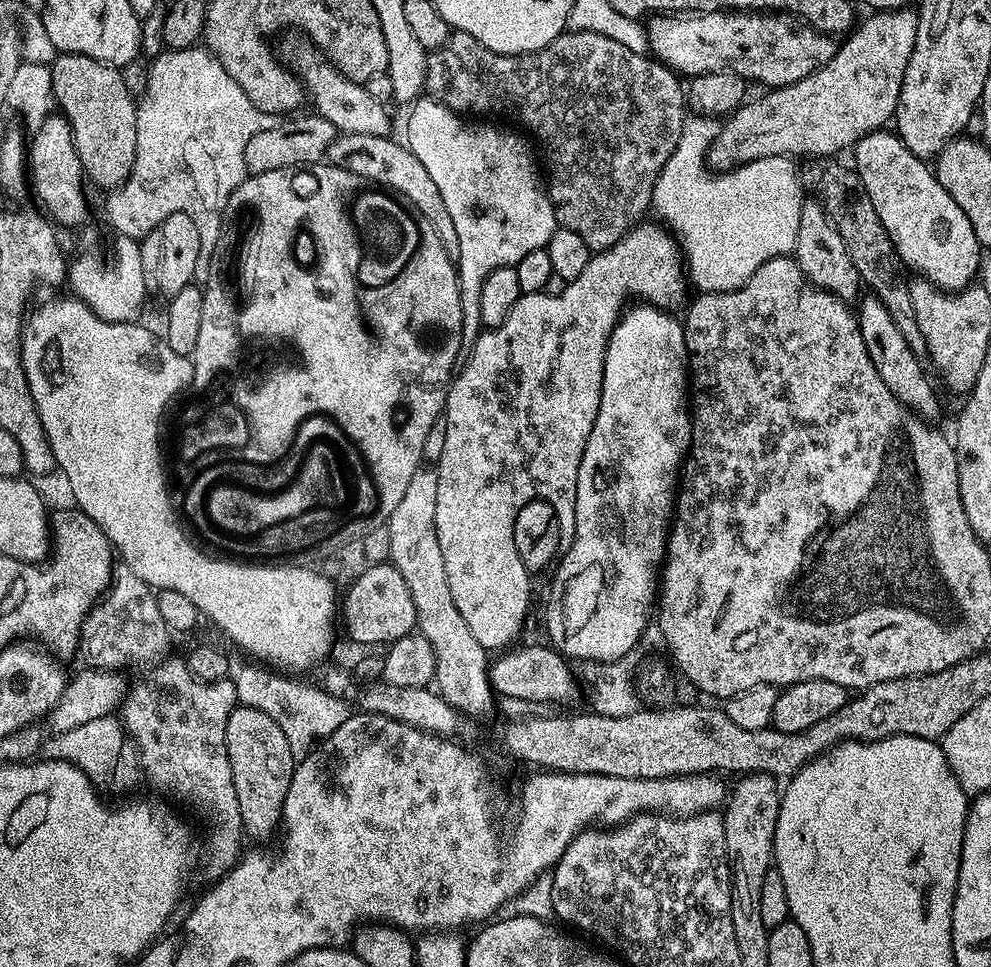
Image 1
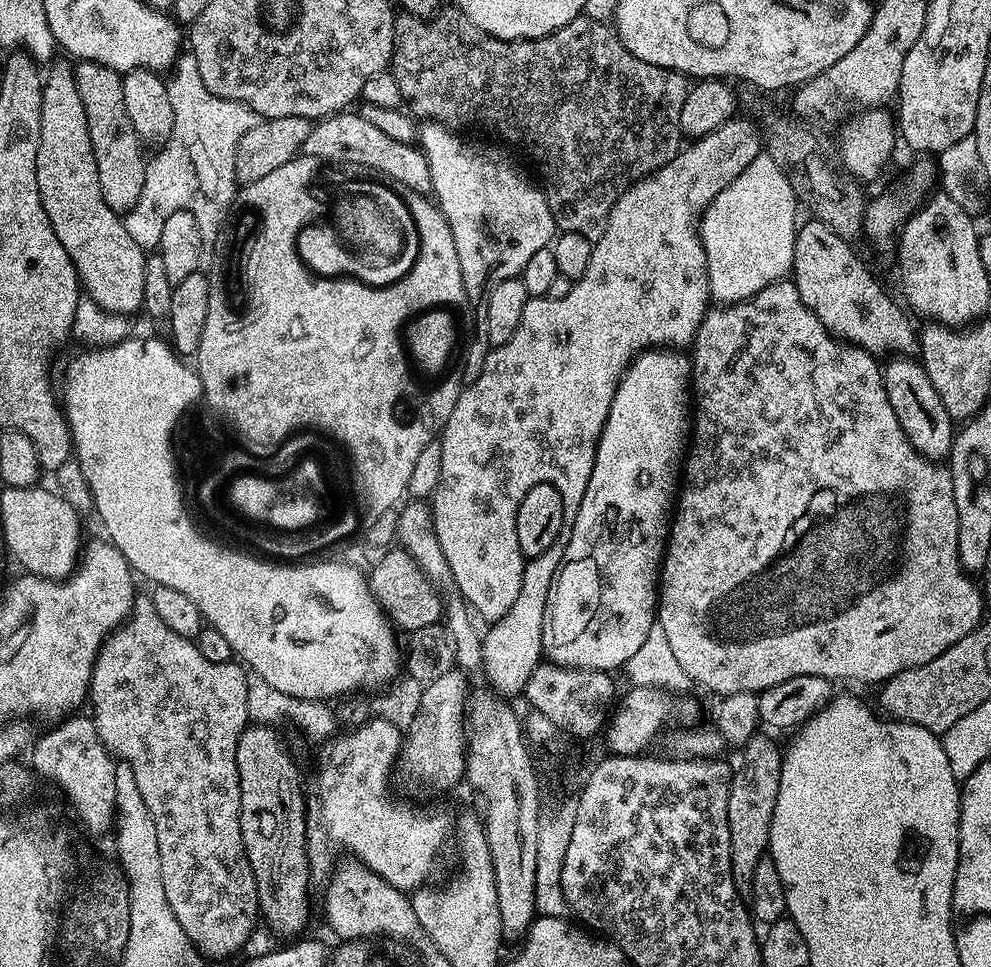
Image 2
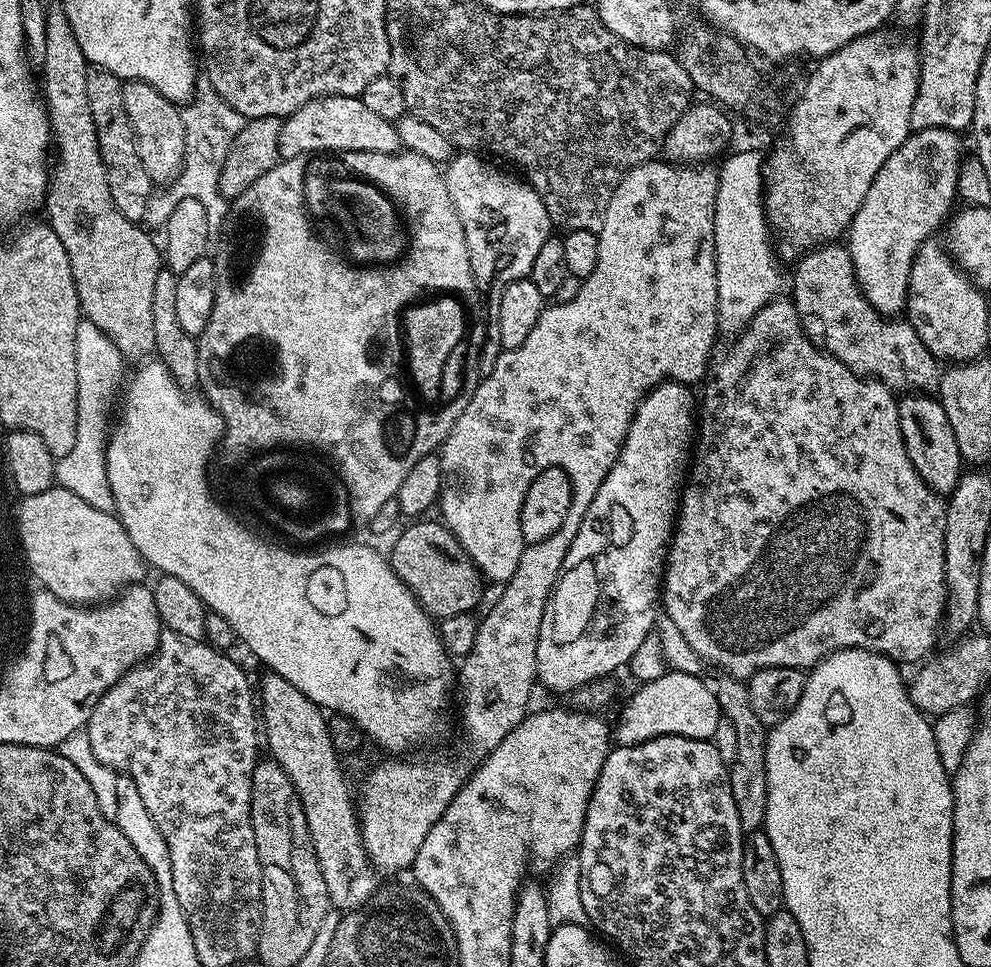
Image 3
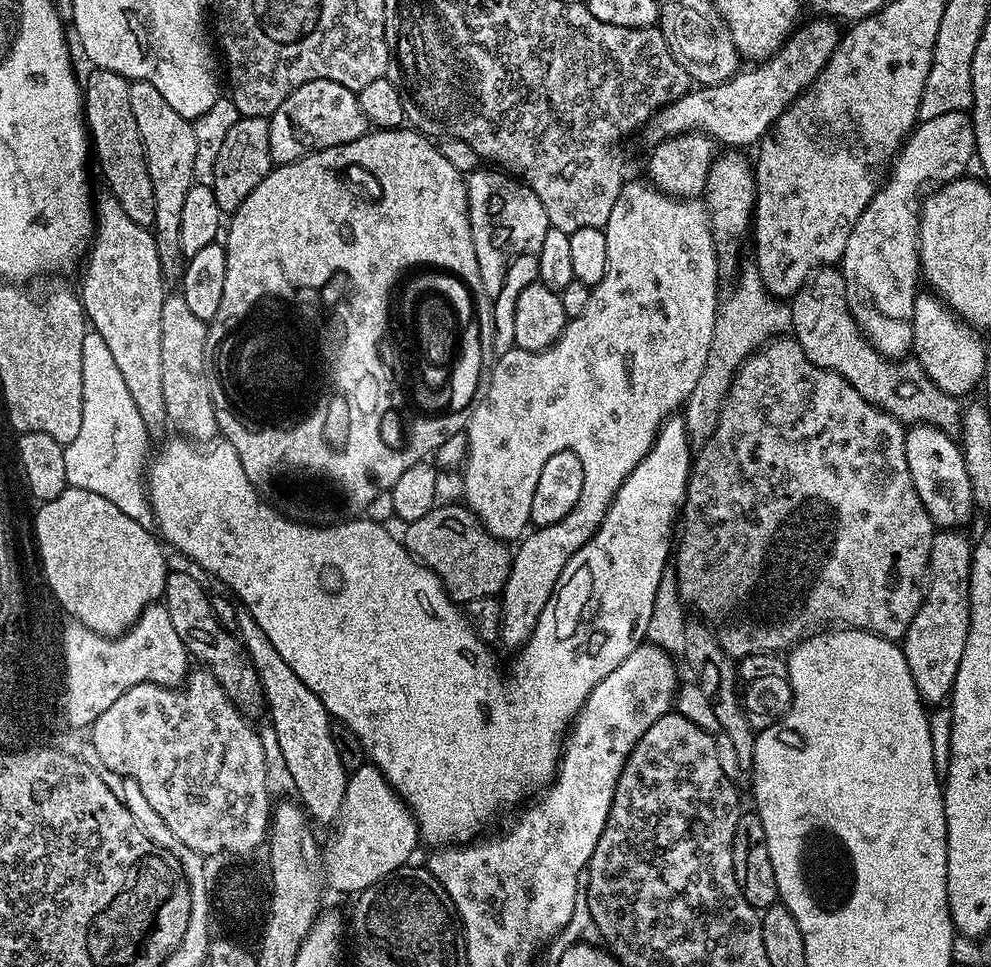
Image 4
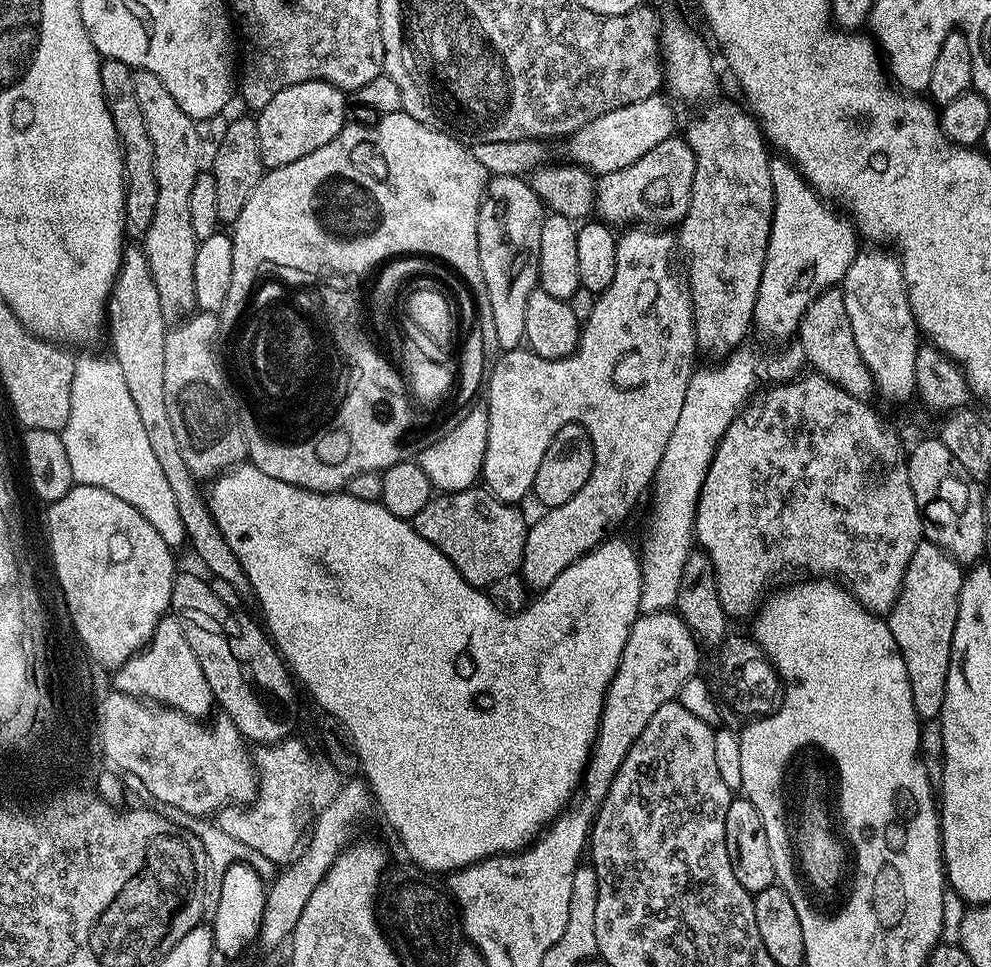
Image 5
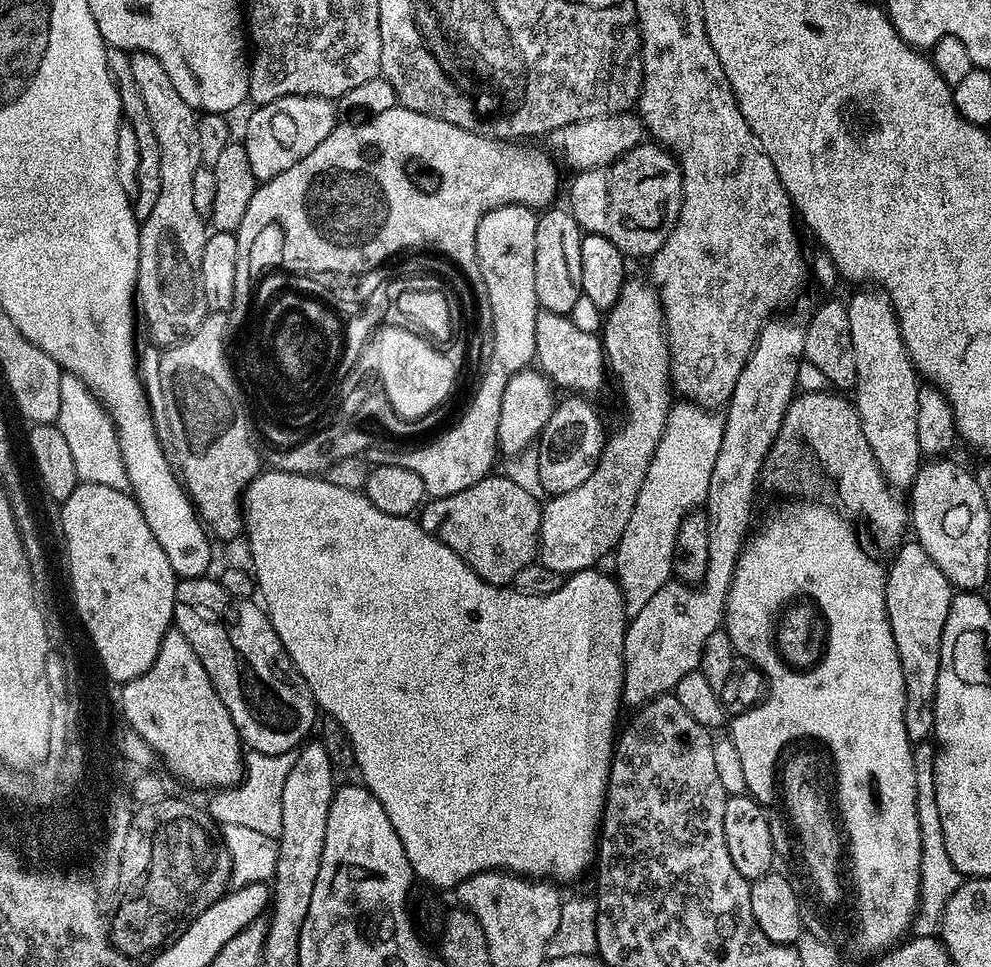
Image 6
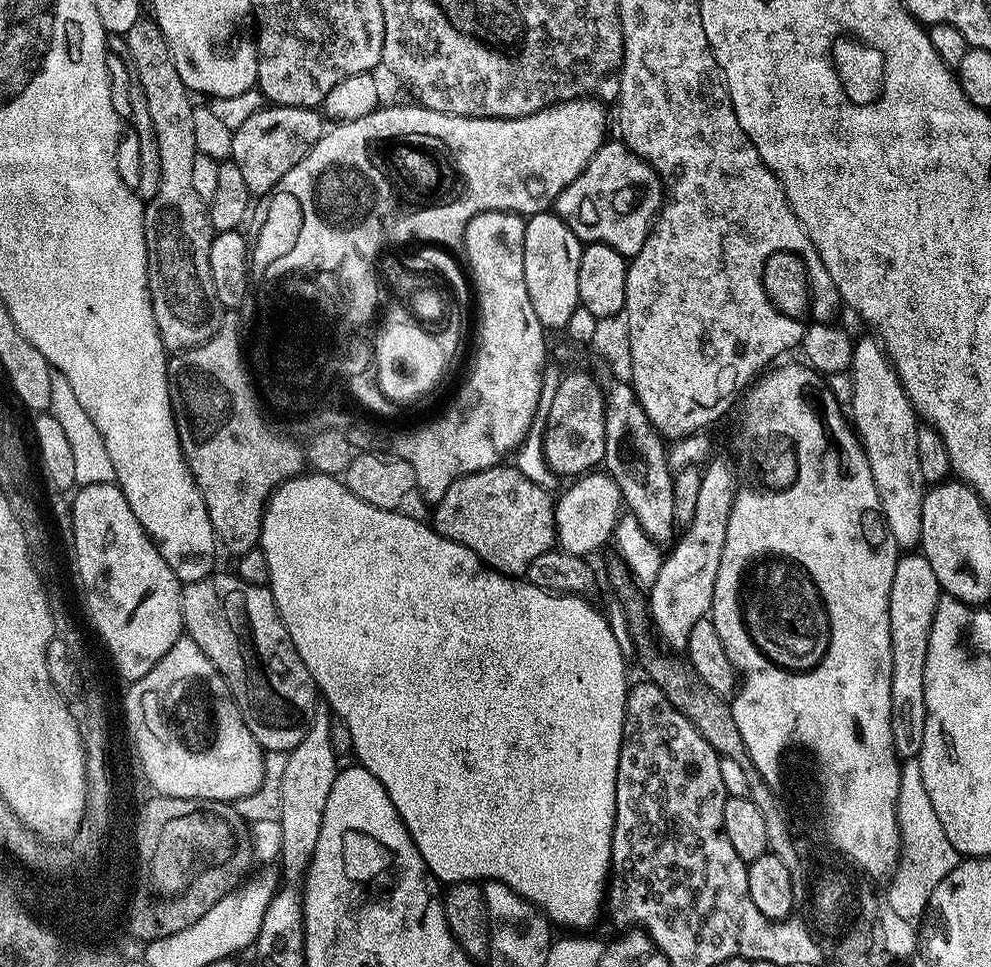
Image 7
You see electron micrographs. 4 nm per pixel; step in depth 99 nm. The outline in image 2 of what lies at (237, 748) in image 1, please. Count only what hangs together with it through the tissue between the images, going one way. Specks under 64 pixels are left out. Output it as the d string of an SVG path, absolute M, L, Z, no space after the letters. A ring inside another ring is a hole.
M250 724L244 729L238 742L235 760L240 771L240 825L246 858L254 870L256 897L260 903L259 915L277 932L296 938L308 924L308 839L306 838L306 792L300 789L300 772L290 756L281 736L271 725Z

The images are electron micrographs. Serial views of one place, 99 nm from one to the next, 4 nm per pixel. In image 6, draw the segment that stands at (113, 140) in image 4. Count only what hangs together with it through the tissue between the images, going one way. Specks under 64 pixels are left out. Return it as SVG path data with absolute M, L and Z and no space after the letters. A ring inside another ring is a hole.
M106 47L106 66L110 70L112 79L116 82L116 89L120 95L120 110L123 119L132 127L132 136L136 139L136 192L132 200L132 213L137 221L142 222L150 218L150 210L158 203L158 190L162 190L162 158L158 154L158 138L154 138L154 126L150 123L150 110L146 110L146 101L138 90L138 82L134 82L134 69L130 66L130 53L121 48Z

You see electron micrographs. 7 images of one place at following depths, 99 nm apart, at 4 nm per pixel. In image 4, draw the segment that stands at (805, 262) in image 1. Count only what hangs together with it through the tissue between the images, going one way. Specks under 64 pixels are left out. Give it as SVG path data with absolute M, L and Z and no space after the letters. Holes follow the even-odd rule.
M839 267L816 269L791 297L790 303L791 335L802 346L806 358L814 362L814 366L846 378L846 382L850 382L850 386L854 386L854 390L866 398L866 402L878 406L905 426L929 424L948 436L959 437L961 401L946 394L946 390L938 390L915 358L899 360L884 356L865 338L848 305L844 273Z

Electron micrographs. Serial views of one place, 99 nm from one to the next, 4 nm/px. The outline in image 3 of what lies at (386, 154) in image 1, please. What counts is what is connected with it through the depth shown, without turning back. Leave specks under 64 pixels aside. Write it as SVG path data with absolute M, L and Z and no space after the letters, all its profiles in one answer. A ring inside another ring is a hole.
M323 96L306 102L298 110L283 117L278 134L278 150L285 160L309 154L344 154L349 152L401 151L400 139L395 123L373 114L359 96Z

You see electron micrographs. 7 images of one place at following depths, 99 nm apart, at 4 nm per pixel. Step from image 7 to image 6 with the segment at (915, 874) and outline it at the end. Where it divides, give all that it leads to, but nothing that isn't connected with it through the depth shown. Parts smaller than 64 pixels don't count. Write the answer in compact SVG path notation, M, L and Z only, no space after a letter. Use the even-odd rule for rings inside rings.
M918 758L915 762L916 805L918 806L919 834L922 838L922 866L920 867L920 906L913 920L912 932L915 936L933 936L939 931L940 916L960 886L964 877L950 860L942 835L942 822L938 813L937 795L934 794L932 765Z

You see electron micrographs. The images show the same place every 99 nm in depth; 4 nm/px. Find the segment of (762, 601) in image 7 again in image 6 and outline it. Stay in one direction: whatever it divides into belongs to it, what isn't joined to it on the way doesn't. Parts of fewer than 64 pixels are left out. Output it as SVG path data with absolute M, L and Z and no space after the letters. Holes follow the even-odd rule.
M792 592L776 612L772 612L772 628L768 628L768 644L776 652L776 668L792 672L792 676L812 676L828 664L828 652L832 652L832 620L824 612L824 604L812 596L812 592Z

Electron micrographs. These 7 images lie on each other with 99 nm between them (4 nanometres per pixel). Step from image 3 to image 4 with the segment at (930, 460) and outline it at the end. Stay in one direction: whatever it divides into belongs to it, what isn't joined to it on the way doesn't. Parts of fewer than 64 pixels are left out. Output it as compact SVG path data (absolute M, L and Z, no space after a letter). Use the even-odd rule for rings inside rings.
M914 424L905 431L906 462L910 466L910 478L926 514L930 514L933 525L940 530L956 530L974 513L970 478L966 478L966 462L960 453L959 443L942 430L929 424Z

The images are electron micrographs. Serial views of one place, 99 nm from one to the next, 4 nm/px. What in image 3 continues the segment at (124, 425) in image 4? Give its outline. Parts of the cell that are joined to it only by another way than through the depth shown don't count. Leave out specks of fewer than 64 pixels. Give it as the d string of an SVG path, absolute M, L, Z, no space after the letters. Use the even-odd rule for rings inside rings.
M81 319L78 334L74 334L74 358L78 365L78 438L74 438L74 450L55 461L55 483L70 490L70 494L78 494L82 502L90 502L94 510L112 512L116 503L106 474L104 452L108 449L110 435L108 411L112 408L116 391L117 396L121 391L126 361L118 346L114 346L114 342L94 326L94 322L86 319Z

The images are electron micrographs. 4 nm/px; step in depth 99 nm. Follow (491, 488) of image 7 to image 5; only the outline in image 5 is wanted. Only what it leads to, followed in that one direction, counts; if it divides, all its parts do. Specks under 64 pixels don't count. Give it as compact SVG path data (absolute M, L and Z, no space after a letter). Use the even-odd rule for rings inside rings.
M473 486L465 492L433 495L432 500L426 502L426 506L422 506L422 510L418 510L418 514L410 523L419 536L426 538L426 542L438 546L438 550L442 550L442 554L446 554L446 558L450 558L454 562L458 574L462 574L462 578L466 578L466 582L470 582L476 588L486 590L501 578L517 575L520 571L530 527L529 521L524 521L520 510L515 504L502 503L487 488Z

